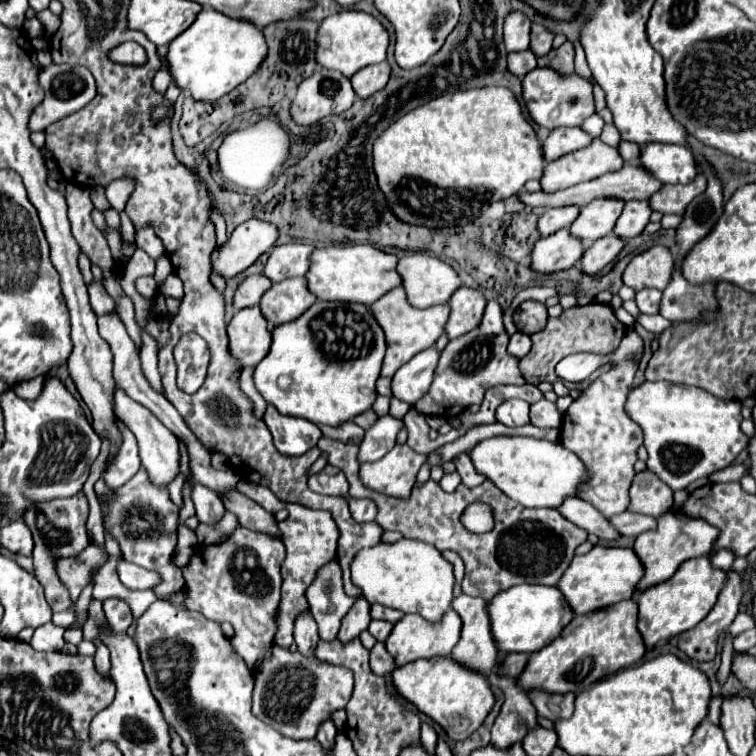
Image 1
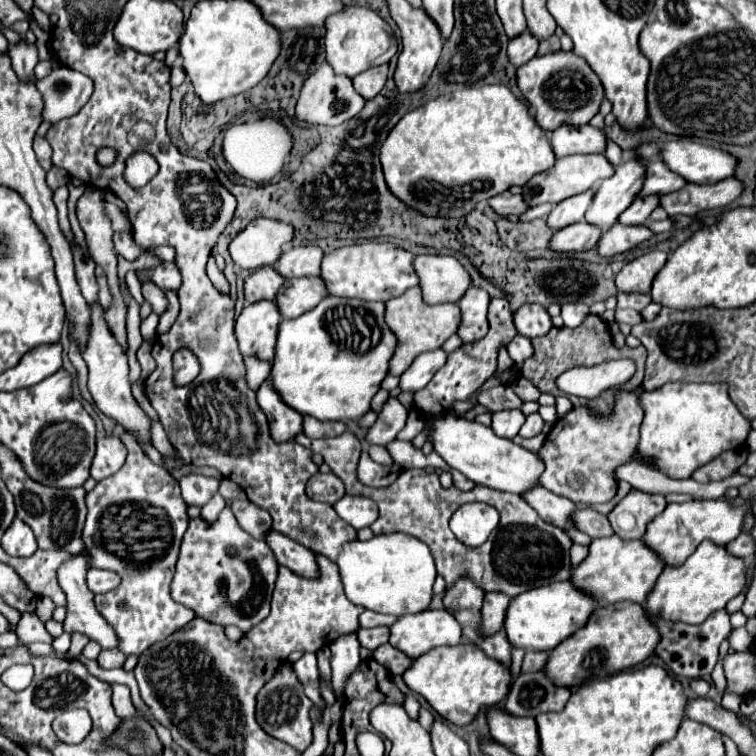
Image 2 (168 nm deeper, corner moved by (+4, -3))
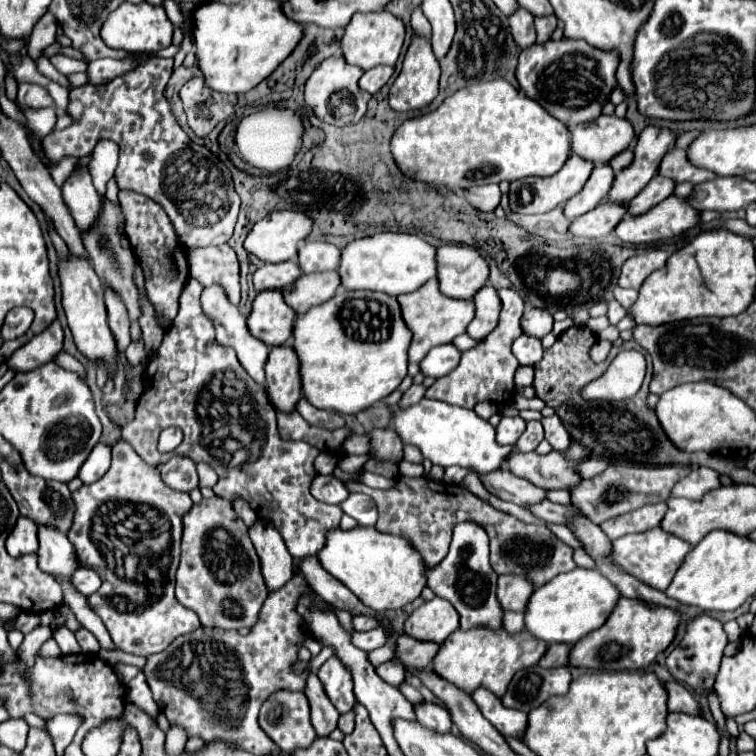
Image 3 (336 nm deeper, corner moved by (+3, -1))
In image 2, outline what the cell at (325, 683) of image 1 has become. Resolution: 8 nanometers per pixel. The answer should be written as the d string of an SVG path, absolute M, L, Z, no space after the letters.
M280 667L276 671L276 677L272 677L272 681L268 681L268 685L264 685L264 689L260 689L260 693L258 693L256 719L258 719L260 727L266 733L270 733L274 739L280 739L286 745L290 745L302 753L312 743L310 709L312 709L312 701L304 695L304 689L302 689L296 673L288 667Z

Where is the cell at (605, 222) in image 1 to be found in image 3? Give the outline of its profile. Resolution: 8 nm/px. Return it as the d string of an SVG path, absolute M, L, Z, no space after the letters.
M645 127L637 137L633 163L615 173L611 191L607 193L605 201L601 199L601 203L627 205L635 195L639 195L651 181L651 177L655 177L659 163L673 145L673 141L675 135L671 131L659 127Z

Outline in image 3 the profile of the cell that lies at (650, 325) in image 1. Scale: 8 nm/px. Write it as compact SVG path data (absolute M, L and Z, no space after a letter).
M609 301L609 311L607 311L607 317L613 325L617 325L623 317L627 315L627 311L617 303L617 301Z

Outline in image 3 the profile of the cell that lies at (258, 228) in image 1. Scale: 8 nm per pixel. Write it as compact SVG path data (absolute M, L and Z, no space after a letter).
M273 211L247 233L245 249L265 263L295 261L297 243L311 233L311 219L303 211Z

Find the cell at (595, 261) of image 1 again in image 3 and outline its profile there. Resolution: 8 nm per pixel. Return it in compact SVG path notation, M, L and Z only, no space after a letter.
M671 195L643 215L621 219L613 233L623 243L651 243L679 235L697 223L699 211L695 211L685 199Z

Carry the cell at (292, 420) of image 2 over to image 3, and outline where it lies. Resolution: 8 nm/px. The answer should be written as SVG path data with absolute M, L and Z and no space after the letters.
M289 345L273 347L265 365L267 395L277 411L293 411L301 399L299 359Z

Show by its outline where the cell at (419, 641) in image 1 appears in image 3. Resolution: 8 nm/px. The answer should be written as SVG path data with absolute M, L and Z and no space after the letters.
M435 597L415 609L405 621L405 635L421 641L443 643L453 631L459 629L459 615L449 601Z

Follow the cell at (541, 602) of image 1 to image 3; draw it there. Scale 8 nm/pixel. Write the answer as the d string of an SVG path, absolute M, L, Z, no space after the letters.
M575 567L569 575L557 575L543 587L535 589L525 611L525 627L545 643L577 643L589 631L601 627L619 599L619 591L597 569Z

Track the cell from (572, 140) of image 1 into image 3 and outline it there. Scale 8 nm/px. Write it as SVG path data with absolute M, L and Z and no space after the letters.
M599 115L597 119L571 129L571 153L593 163L609 161L613 155L627 149L633 137L635 133L627 119Z

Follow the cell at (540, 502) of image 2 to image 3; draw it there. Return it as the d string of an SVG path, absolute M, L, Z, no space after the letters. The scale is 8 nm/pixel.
M509 469L481 475L481 481L491 495L497 495L503 501L517 503L521 507L527 507L529 503L541 503L541 499L545 499L547 495L543 489L529 483L527 479L513 475Z

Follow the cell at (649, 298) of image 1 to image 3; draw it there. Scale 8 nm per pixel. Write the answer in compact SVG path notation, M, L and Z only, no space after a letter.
M615 287L615 299L625 307L625 309L629 309L629 307L633 307L633 303L637 301L637 291L633 291L633 289L621 289L621 287Z

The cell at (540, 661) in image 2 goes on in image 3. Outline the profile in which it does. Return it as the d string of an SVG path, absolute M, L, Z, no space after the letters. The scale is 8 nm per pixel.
M559 643L559 645L549 645L545 655L539 659L539 667L561 667L567 665L567 653L569 653L571 645Z

